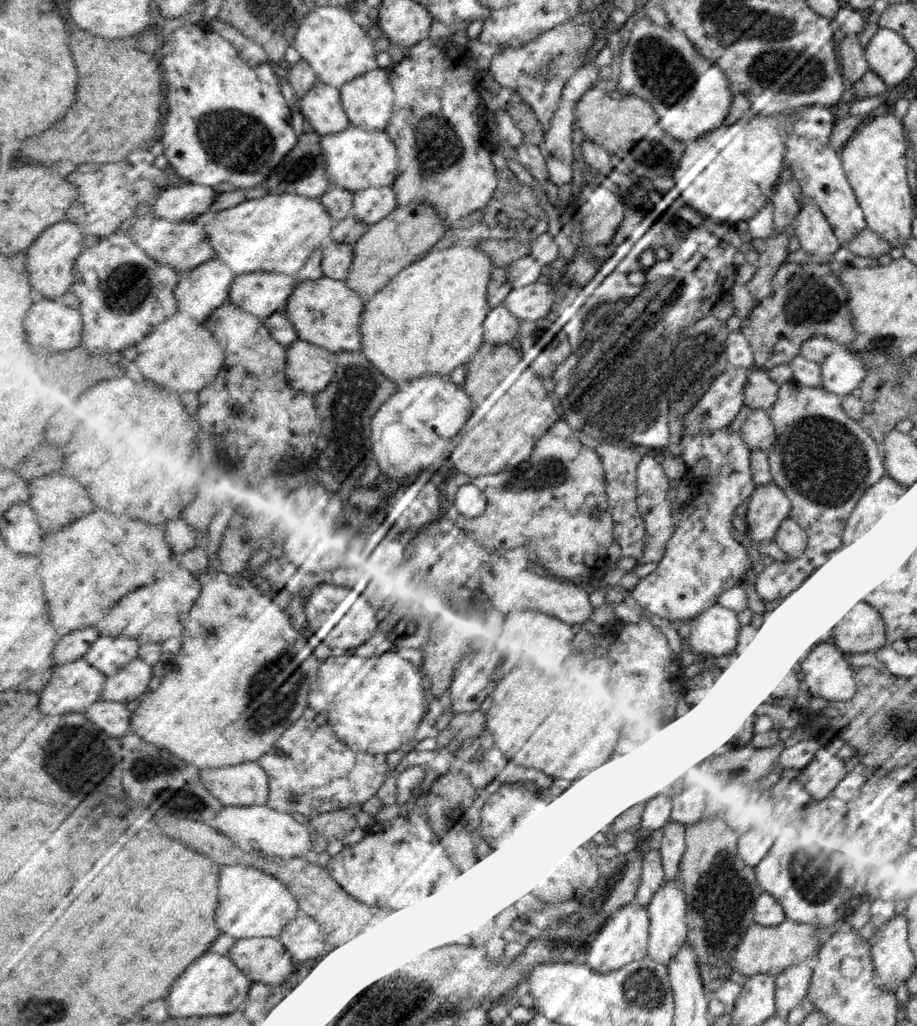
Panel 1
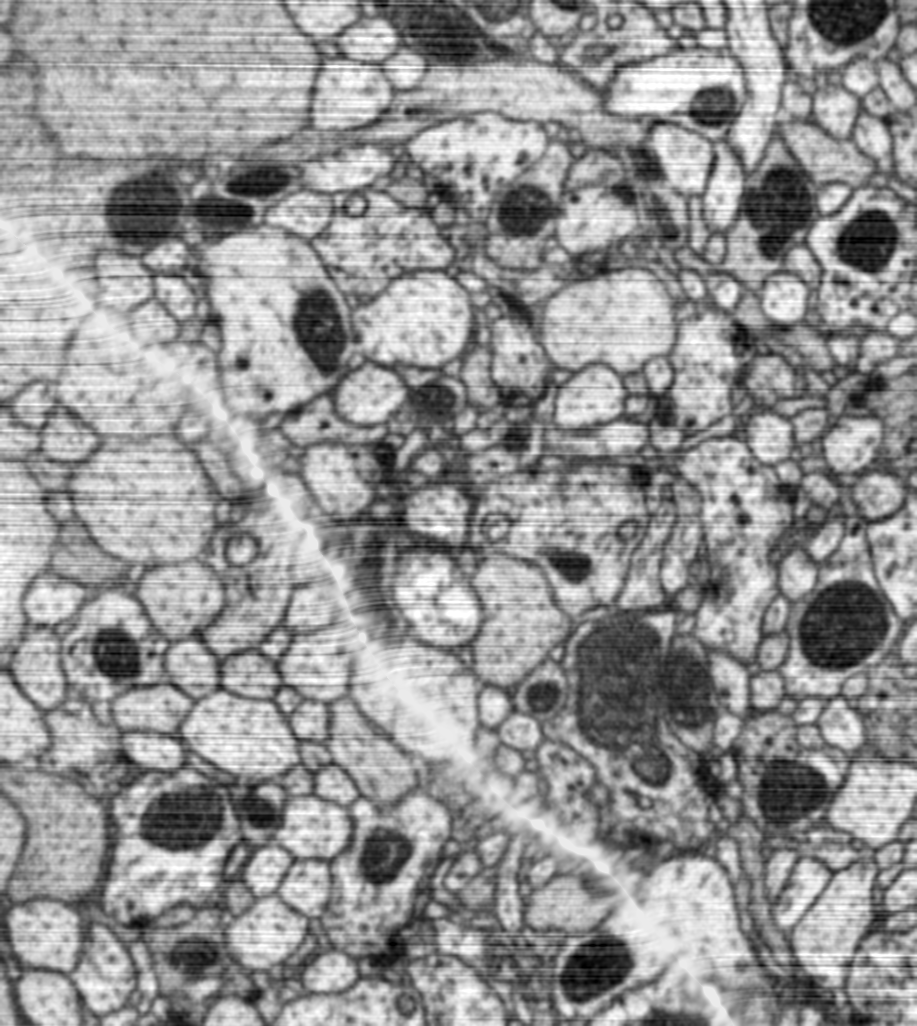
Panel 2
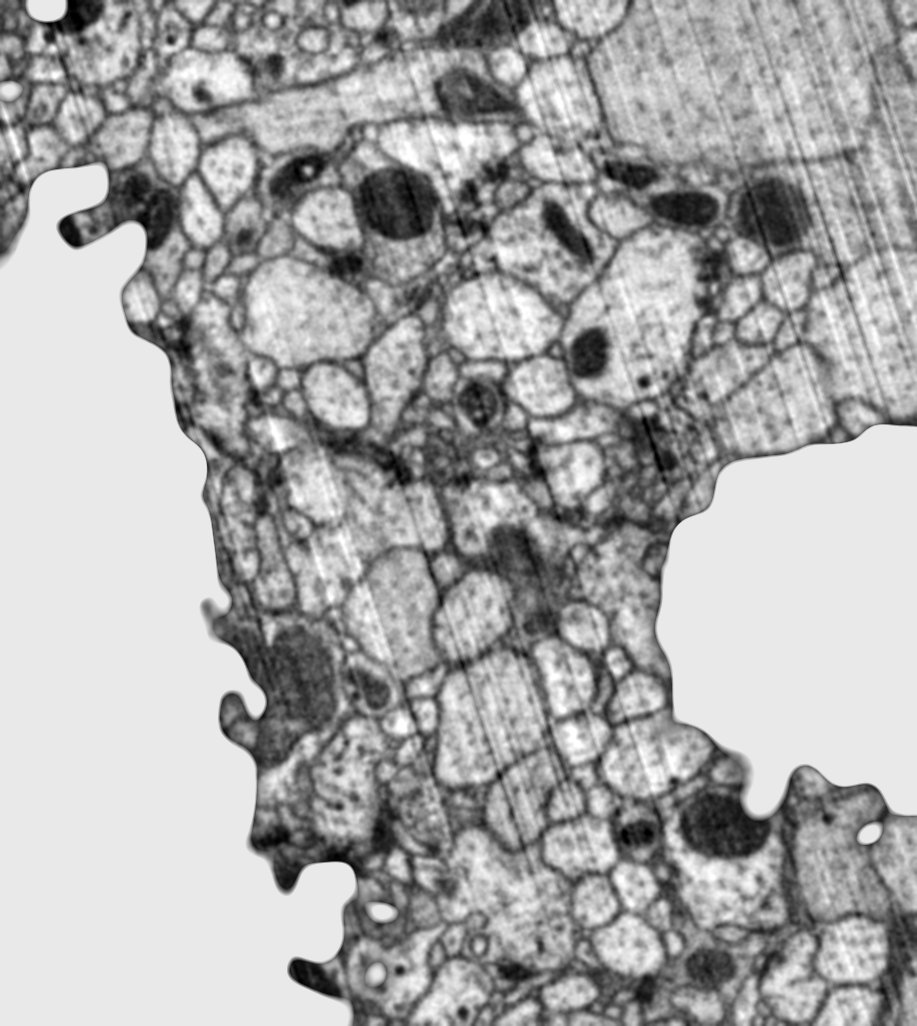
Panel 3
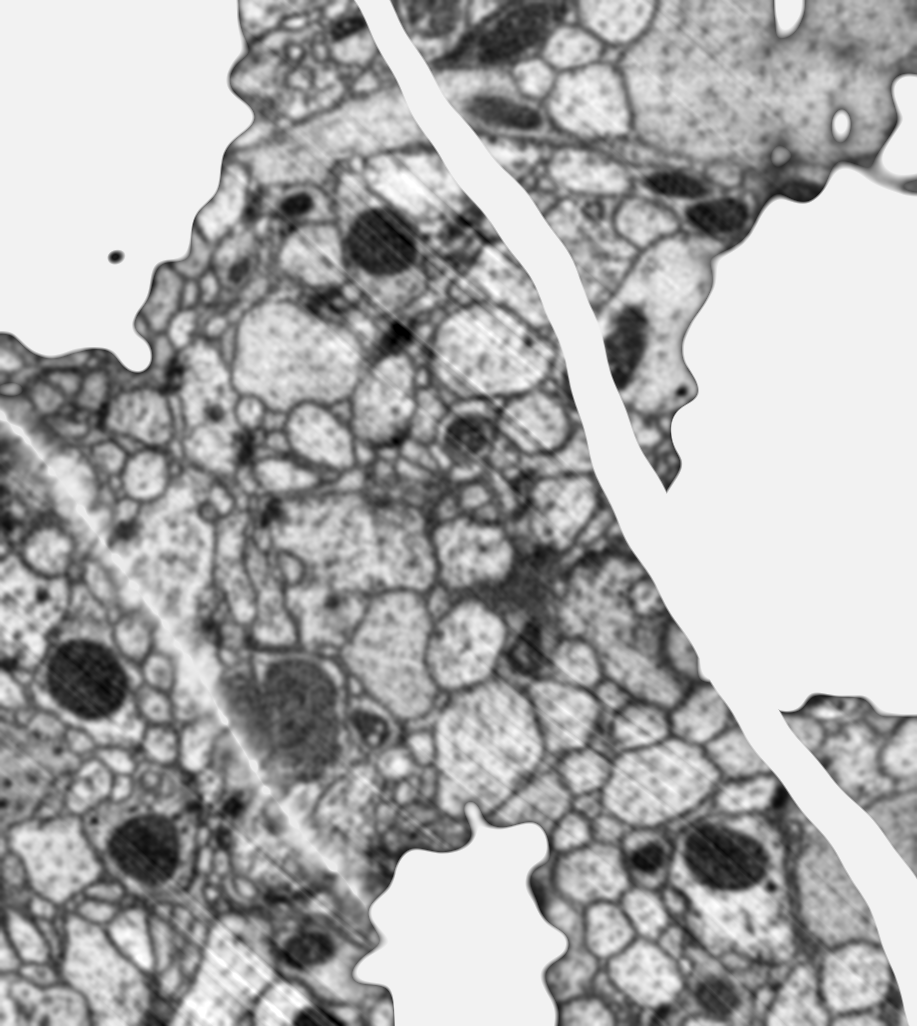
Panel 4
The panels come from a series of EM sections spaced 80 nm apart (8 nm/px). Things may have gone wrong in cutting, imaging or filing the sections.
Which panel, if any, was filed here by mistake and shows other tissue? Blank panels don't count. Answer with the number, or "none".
none

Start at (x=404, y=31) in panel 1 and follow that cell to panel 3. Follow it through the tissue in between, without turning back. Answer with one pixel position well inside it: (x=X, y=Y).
(x=572, y=992)

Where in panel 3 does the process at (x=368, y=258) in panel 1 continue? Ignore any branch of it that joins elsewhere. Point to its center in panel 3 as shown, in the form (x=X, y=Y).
(x=515, y=812)

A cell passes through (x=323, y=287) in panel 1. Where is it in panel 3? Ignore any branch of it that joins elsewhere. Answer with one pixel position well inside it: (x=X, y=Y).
(x=569, y=678)

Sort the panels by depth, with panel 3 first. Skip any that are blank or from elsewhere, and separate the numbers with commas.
3, 4, 2, 1

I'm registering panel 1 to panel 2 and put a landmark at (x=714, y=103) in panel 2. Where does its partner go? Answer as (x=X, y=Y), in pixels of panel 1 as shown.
(x=648, y=989)

